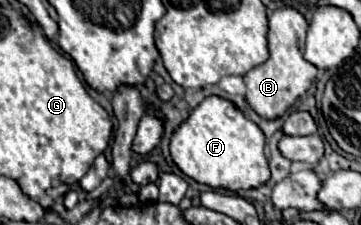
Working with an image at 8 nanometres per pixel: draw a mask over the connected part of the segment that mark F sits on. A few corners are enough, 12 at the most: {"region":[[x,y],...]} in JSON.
{"region":[[206,97],[170,153],[194,181],[228,191],[270,179],[262,129]]}

